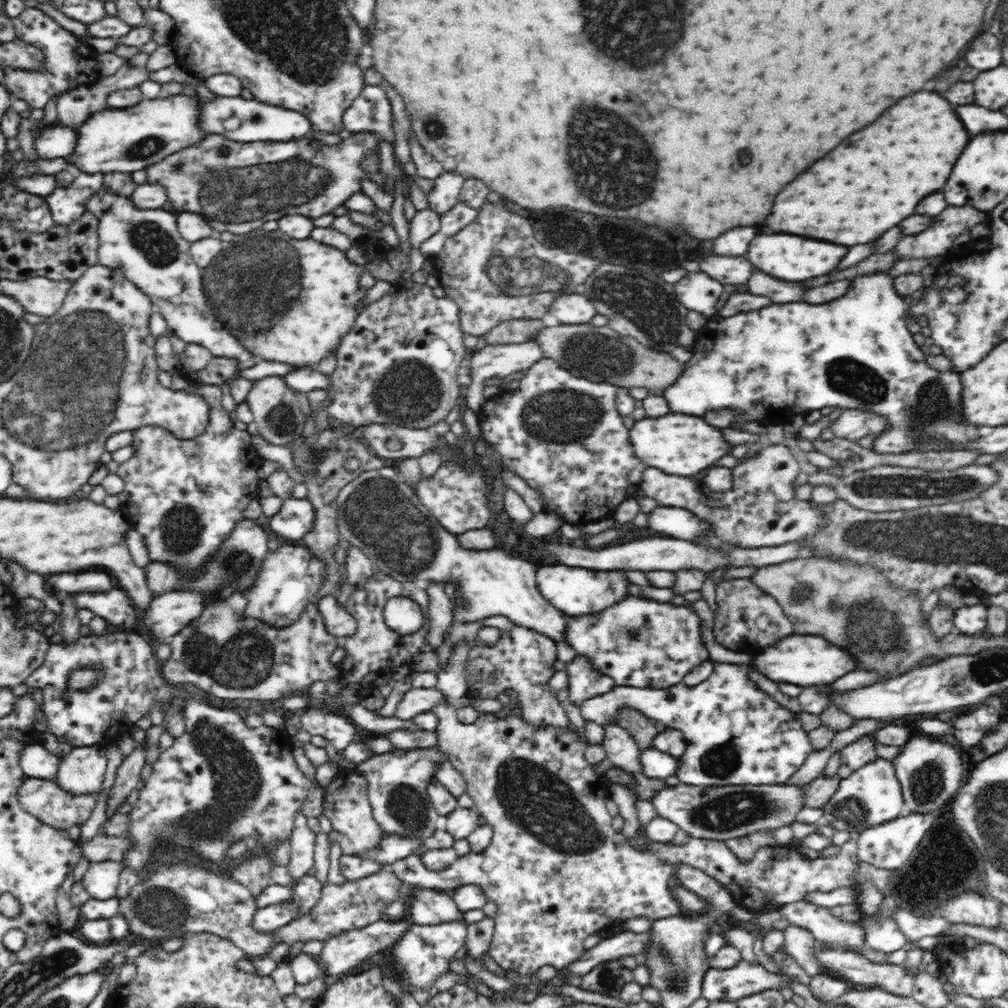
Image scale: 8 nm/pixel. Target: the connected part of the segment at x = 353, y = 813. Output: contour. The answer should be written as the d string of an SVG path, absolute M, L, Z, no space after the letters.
M356 770L344 771L338 779L325 784L325 800L323 804L323 814L327 816L331 822L334 832L338 832L340 838L338 844L344 855L365 856L372 848L380 845L385 838L385 833L380 830L380 825L376 823L374 815L372 815L372 807L368 801L368 781L363 775Z

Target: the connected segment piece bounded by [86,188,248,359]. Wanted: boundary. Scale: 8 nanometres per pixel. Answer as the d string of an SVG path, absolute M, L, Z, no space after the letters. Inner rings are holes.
M105 188L96 190L86 202L86 212L94 214L99 221L98 228L98 263L110 267L120 267L128 280L144 290L156 310L165 318L172 334L186 343L205 346L213 357L240 358L248 348L242 339L230 333L216 318L203 291L203 280L200 267L191 255L191 242L186 240L178 230L177 218L172 212L163 209L140 209L126 196L112 194Z

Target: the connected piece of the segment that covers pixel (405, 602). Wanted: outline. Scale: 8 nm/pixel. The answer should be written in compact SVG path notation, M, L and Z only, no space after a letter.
M404 596L390 598L383 611L386 626L396 634L416 633L426 620L426 613L419 603Z

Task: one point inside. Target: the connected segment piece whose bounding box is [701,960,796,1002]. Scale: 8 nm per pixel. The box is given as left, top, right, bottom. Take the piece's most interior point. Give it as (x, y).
(732, 984)

